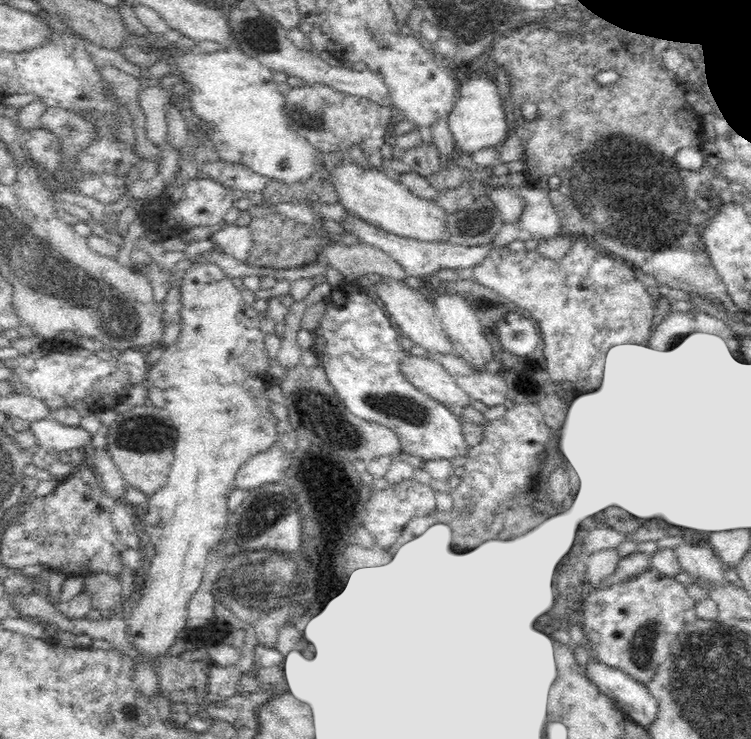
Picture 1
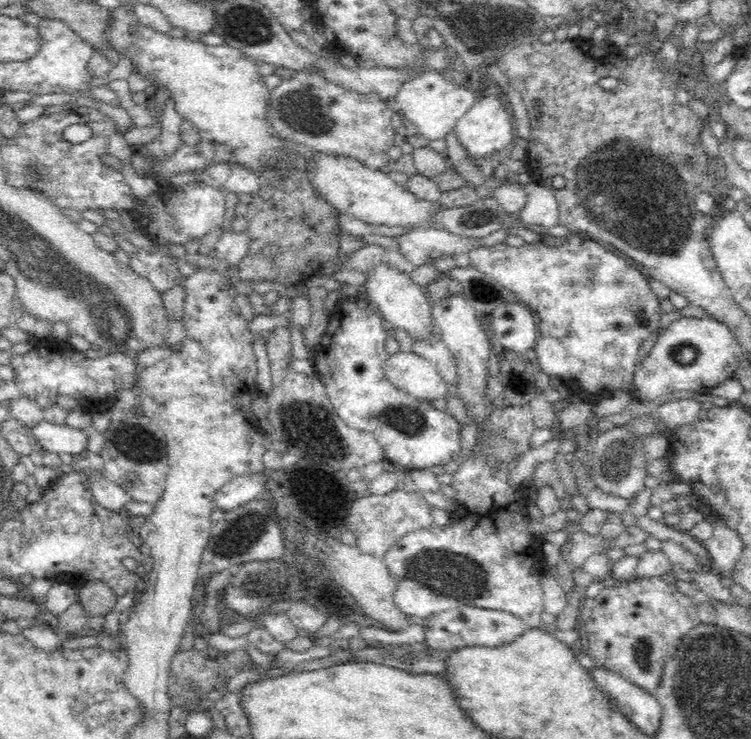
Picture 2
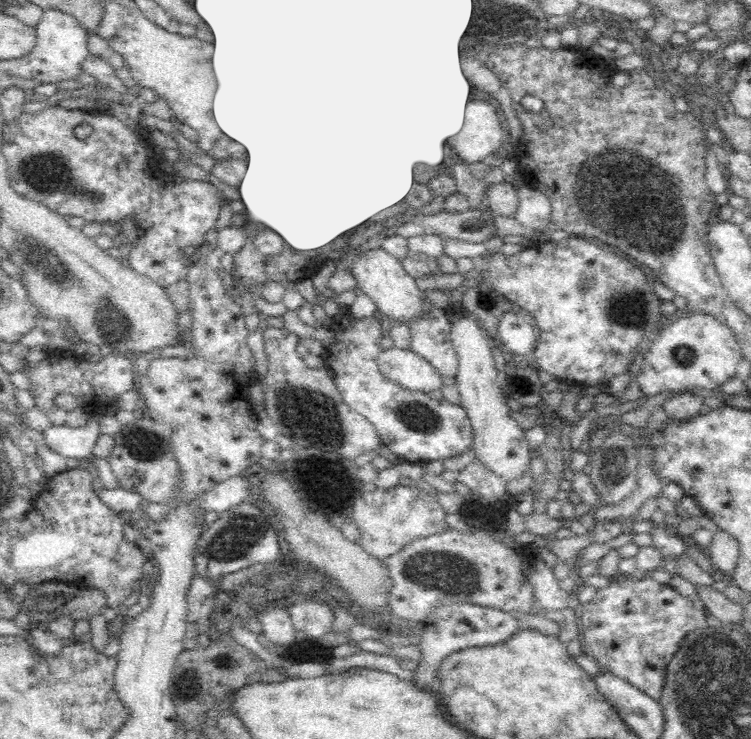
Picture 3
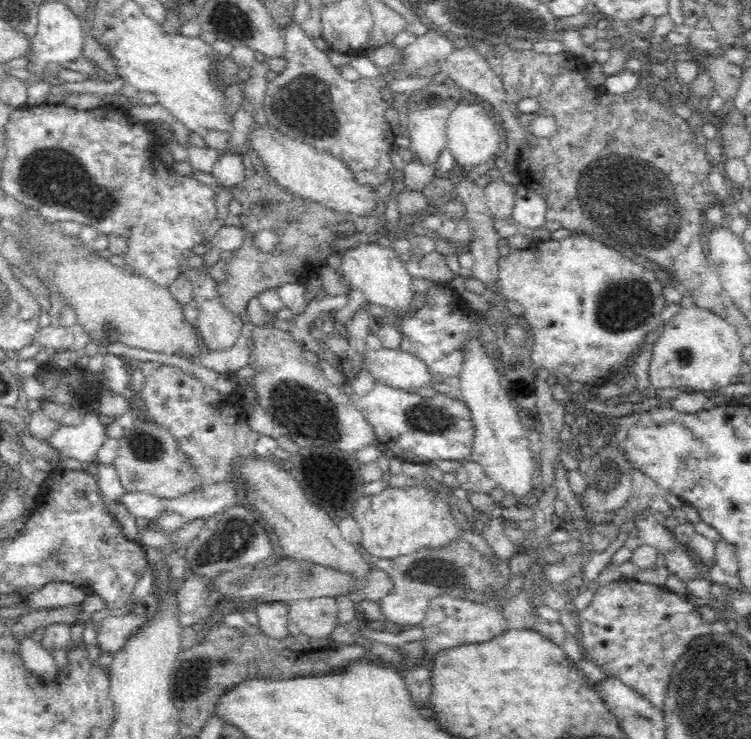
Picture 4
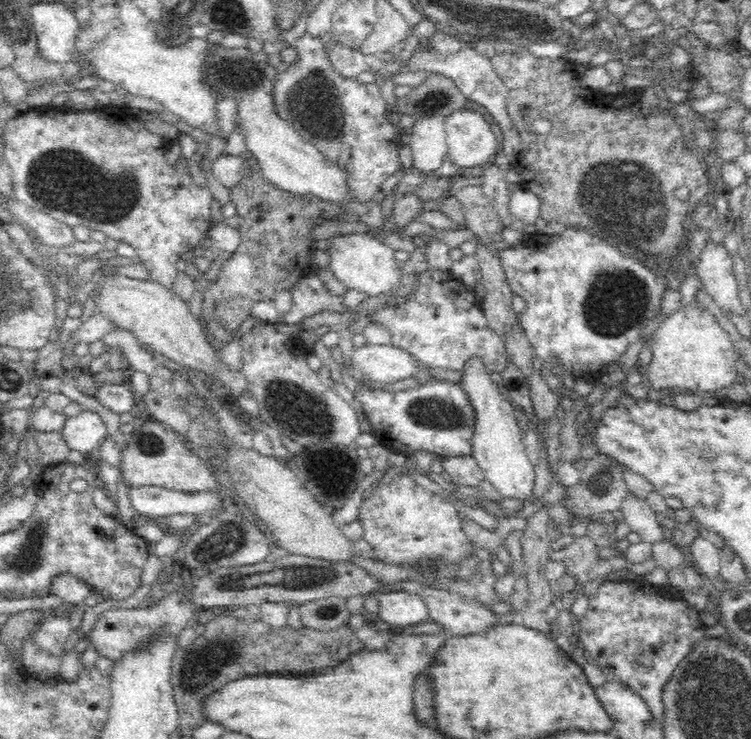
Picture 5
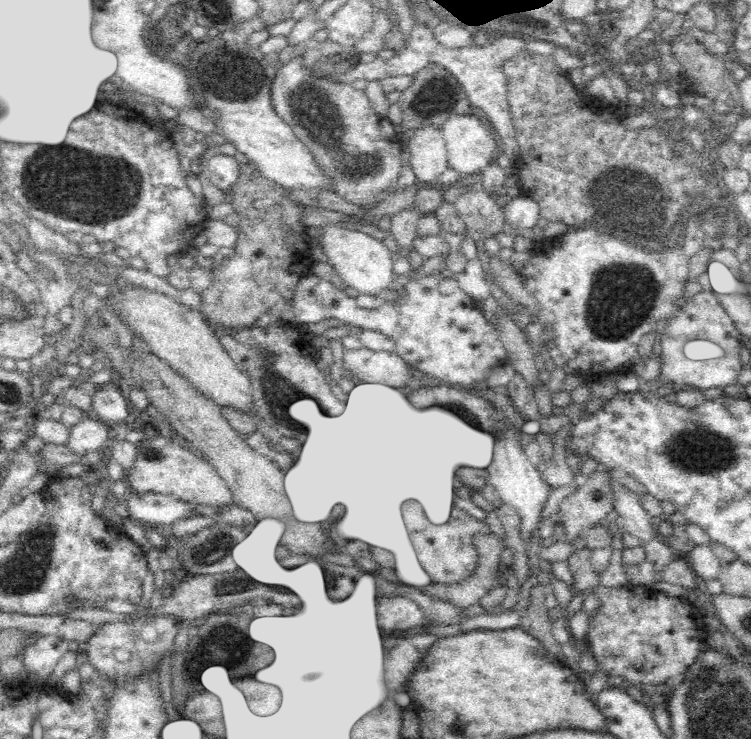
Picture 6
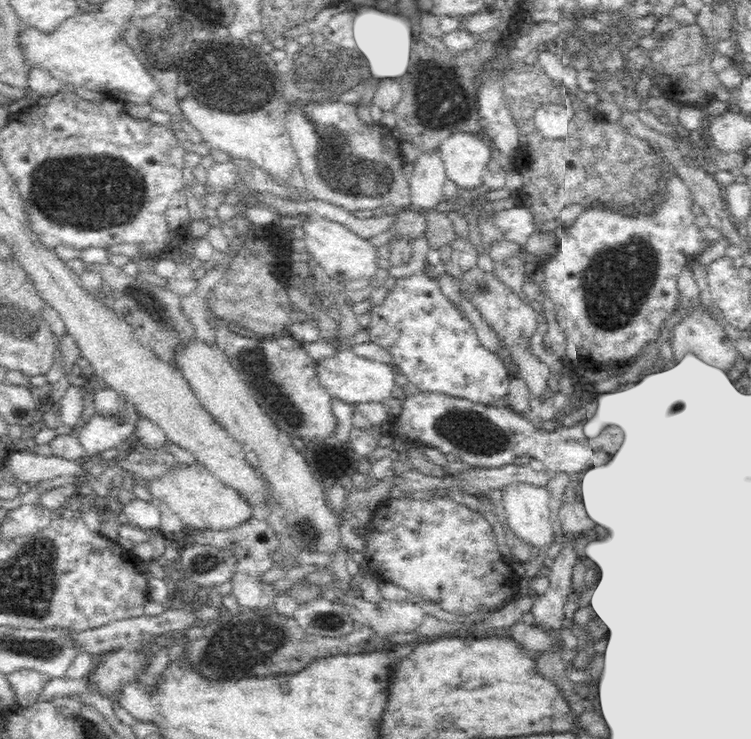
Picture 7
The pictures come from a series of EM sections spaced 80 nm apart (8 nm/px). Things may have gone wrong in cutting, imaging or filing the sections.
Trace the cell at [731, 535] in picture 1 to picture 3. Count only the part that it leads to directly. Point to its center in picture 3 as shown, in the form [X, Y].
[724, 555]

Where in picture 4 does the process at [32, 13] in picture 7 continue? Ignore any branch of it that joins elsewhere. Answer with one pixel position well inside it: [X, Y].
[59, 38]

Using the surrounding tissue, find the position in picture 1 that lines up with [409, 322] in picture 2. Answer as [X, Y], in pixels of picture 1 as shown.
[412, 326]

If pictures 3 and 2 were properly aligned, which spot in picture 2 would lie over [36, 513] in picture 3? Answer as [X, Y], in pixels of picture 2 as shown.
[35, 512]

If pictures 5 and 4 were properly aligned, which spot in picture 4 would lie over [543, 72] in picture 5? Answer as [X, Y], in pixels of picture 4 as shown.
[543, 71]

